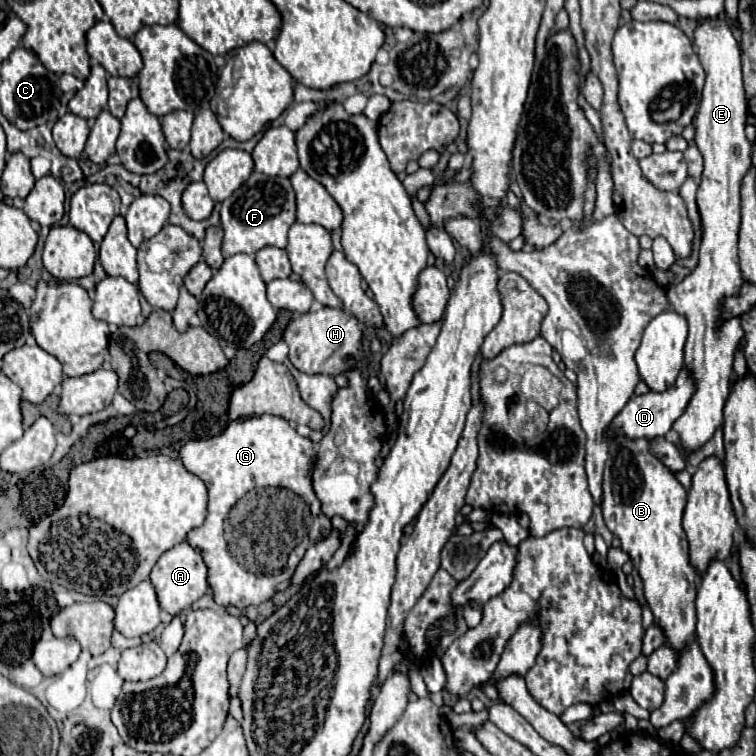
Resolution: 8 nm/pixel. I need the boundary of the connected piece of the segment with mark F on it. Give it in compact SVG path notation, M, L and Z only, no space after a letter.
M252 172L250 178L230 198L222 202L220 222L224 230L224 240L222 240L224 256L232 256L240 252L256 254L266 244L284 248L288 230L296 222L296 198L290 180Z

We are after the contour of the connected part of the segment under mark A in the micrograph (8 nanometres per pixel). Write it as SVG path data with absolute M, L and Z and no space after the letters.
M180 542L178 546L166 550L166 554L162 554L162 558L158 558L158 562L154 564L154 568L150 572L150 580L156 588L160 608L164 612L168 612L170 616L178 614L184 608L190 608L190 604L196 602L198 598L202 598L208 590L206 572L208 570L206 570L206 564L204 564L200 552L194 550L188 542Z

